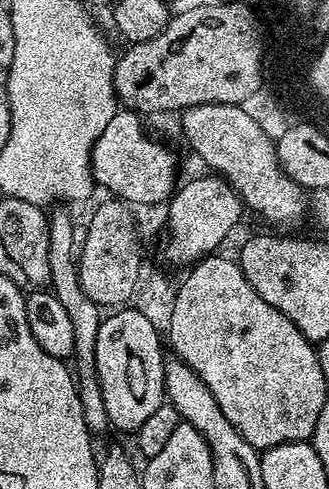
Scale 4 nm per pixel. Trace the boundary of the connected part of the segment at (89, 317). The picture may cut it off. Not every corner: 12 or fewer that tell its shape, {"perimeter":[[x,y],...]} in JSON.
{"perimeter":[[57,206],[49,218],[49,284],[71,318],[83,422],[111,425],[95,366],[103,312],[77,274],[79,232]]}

